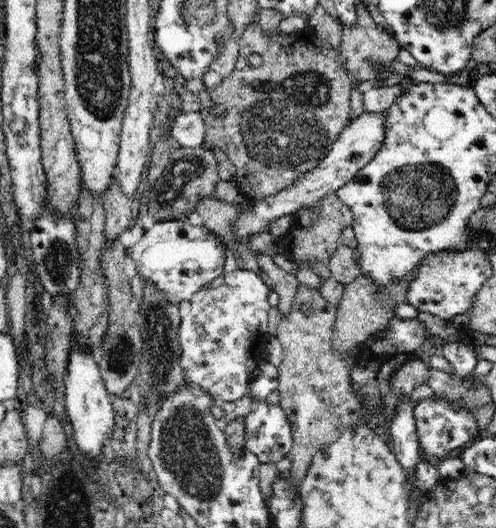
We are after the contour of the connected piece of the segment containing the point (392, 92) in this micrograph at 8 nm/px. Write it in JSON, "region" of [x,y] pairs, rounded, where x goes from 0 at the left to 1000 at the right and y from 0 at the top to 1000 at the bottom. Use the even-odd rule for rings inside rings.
{"region":[[[817,148],[800,161],[772,163],[756,167],[740,155],[730,159],[728,172],[734,191],[732,206],[740,212],[776,212],[796,191],[800,180],[813,180],[825,161],[835,161],[839,153],[833,148]]]}

